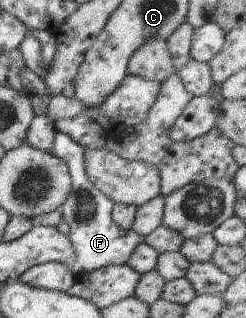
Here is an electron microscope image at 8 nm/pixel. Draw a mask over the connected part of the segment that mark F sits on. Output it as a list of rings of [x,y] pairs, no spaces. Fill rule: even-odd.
[[[62,127],[58,130],[50,153],[66,162],[71,175],[70,194],[59,211],[62,213],[62,225],[66,236],[73,245],[75,257],[68,266],[76,278],[109,265],[127,264],[135,249],[145,240],[144,236],[131,229],[123,230],[114,223],[112,212],[115,203],[89,182],[85,172],[84,152],[85,149],[66,135]]]

